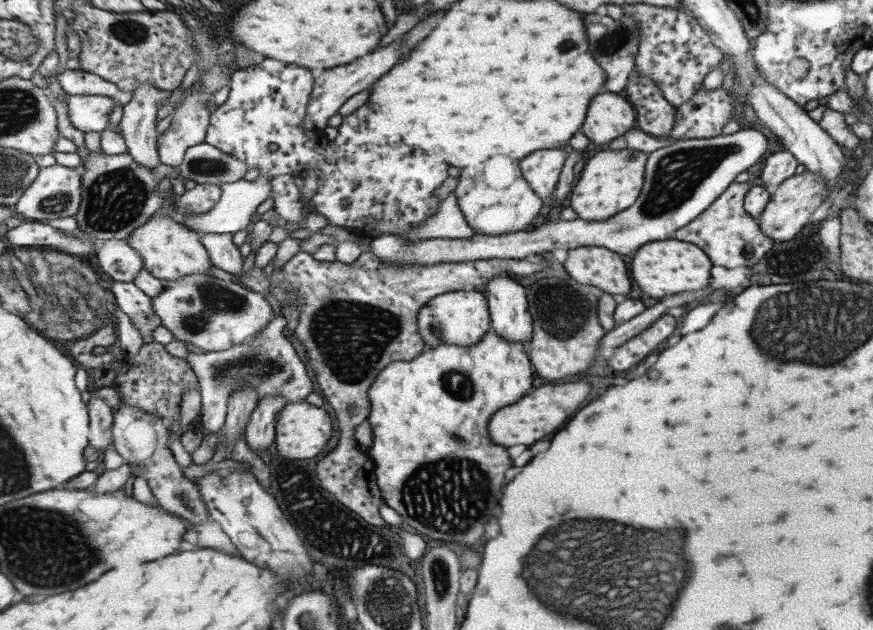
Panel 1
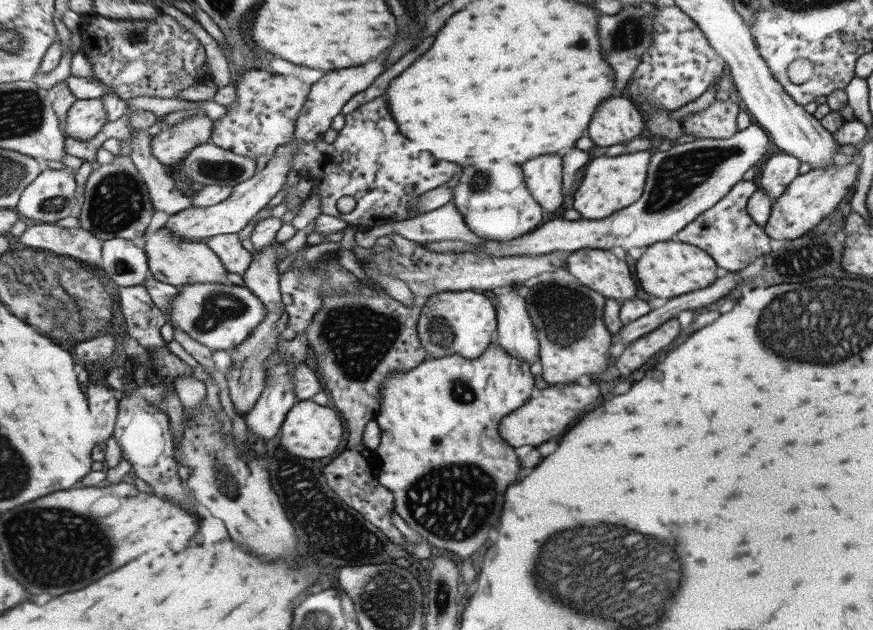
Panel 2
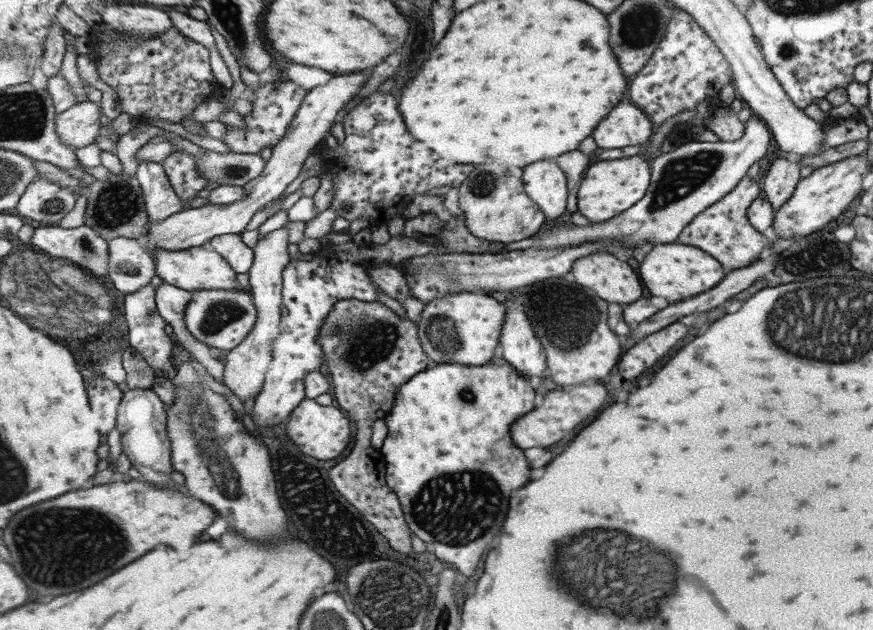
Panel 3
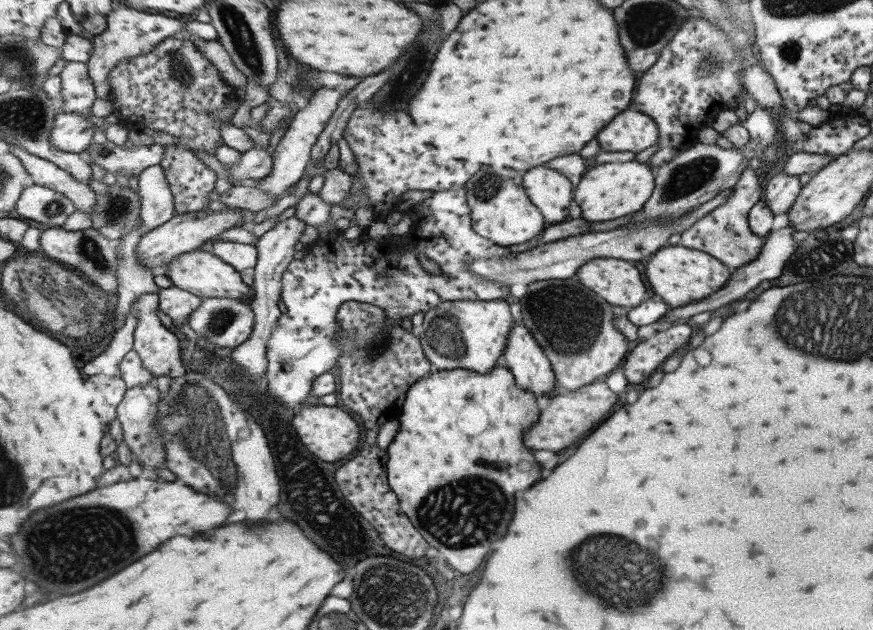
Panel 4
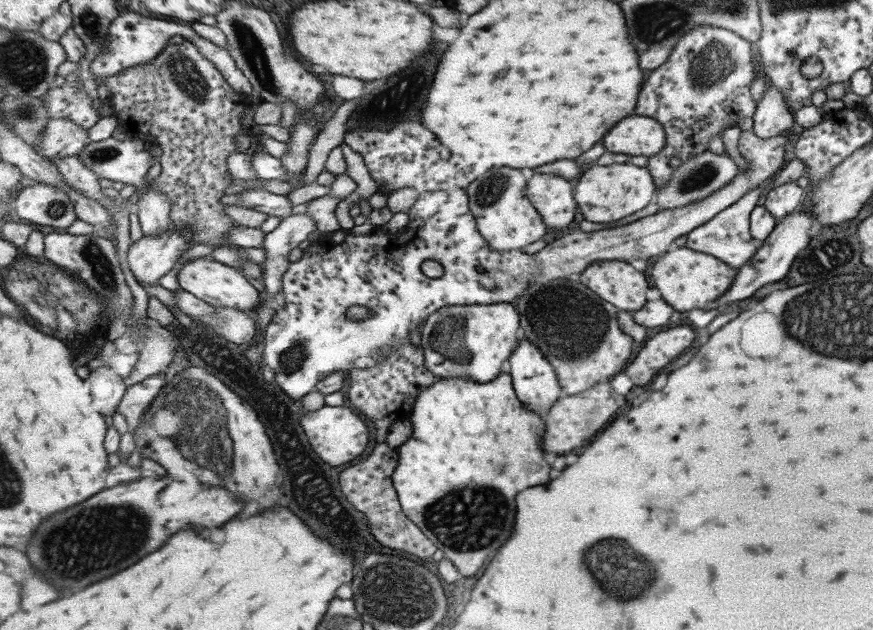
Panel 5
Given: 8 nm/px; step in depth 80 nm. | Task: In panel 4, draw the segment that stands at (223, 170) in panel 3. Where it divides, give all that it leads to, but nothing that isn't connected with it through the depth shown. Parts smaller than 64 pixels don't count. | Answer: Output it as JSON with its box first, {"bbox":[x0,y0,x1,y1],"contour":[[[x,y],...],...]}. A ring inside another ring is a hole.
{"bbox":[226,148,275,180],"contour":[[[253,148],[242,153],[237,166],[226,167],[228,176],[235,180],[261,180],[265,178],[275,166],[272,154],[264,148]]]}

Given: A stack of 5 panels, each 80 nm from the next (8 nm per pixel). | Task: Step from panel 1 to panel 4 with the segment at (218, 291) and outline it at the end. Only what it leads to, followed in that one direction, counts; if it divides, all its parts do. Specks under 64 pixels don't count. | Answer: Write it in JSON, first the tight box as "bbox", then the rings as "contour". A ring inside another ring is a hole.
{"bbox":[188,297,256,349],"contour":[[[203,297],[203,304],[188,318],[195,333],[218,347],[232,349],[254,333],[256,312],[248,302],[225,297]]]}

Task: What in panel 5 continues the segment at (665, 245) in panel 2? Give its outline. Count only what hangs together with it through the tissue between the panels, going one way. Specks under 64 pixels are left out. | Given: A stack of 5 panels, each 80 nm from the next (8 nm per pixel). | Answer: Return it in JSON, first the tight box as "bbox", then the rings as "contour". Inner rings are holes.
{"bbox":[651,248,735,310],"contour":[[[687,248],[663,252],[651,264],[651,282],[659,290],[661,298],[673,310],[703,308],[707,302],[715,300],[719,294],[723,294],[729,288],[733,276],[735,276],[735,270],[729,268],[727,264],[719,262],[714,256],[697,251],[693,252]]]}

